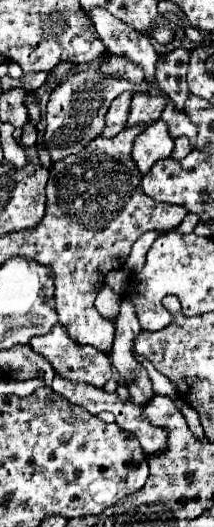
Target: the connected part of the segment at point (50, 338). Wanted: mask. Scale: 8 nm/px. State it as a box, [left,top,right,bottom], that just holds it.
[30,324,112,388]

